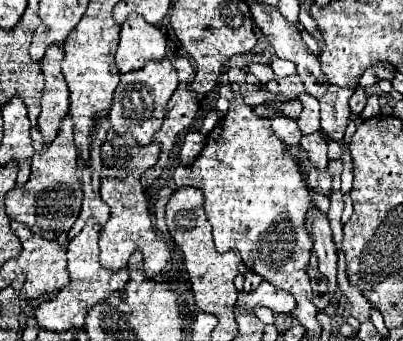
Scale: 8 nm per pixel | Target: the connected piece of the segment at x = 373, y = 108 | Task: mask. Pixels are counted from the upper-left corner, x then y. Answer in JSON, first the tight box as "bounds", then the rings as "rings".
{"bounds":[361,94,381,118],"rings":[[[371,94],[367,98],[367,106],[365,106],[365,112],[361,114],[363,118],[373,118],[381,114],[381,108],[379,105],[379,96],[377,94]]]}

